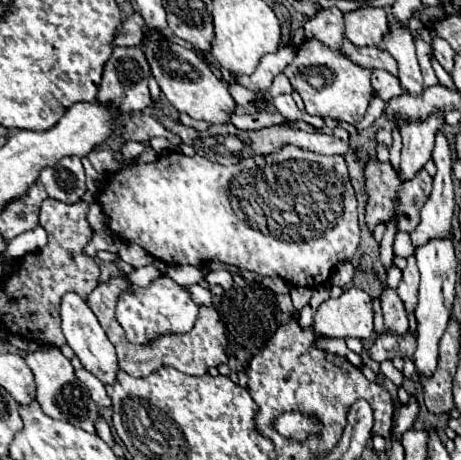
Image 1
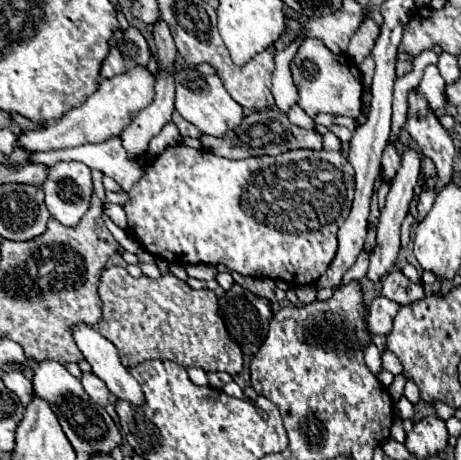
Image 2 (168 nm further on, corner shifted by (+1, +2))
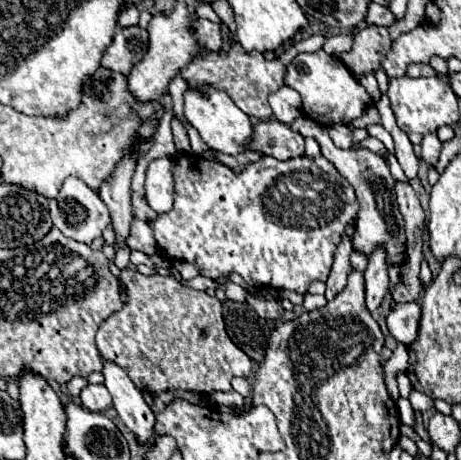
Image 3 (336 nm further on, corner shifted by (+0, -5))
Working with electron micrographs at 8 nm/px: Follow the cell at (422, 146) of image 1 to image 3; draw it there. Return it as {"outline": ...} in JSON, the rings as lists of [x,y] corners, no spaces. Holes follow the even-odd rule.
{"outline":[[[377,249],[369,257],[369,265],[365,269],[365,303],[367,309],[373,313],[389,289],[389,277],[387,277],[387,265],[385,265],[385,251]]]}

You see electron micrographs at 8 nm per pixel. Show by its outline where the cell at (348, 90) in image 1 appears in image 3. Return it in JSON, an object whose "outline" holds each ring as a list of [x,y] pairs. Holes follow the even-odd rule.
{"outline":[[[323,49],[315,53],[299,53],[285,69],[285,85],[299,91],[303,113],[325,127],[337,123],[347,125],[349,121],[361,117],[363,111],[375,103],[367,89],[351,75],[351,71],[337,57],[327,55]]]}

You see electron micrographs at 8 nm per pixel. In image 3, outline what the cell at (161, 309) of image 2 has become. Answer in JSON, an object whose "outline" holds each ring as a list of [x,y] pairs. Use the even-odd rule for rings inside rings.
{"outline":[[[135,269],[121,271],[121,281],[127,287],[129,301],[121,311],[113,313],[97,331],[95,343],[99,355],[105,361],[119,365],[135,383],[137,389],[149,391],[153,395],[165,391],[191,391],[191,393],[213,393],[231,391],[233,377],[249,377],[253,361],[229,339],[223,321],[223,307],[217,297],[203,291],[191,289],[179,283],[175,277],[163,275],[141,275]]]}

